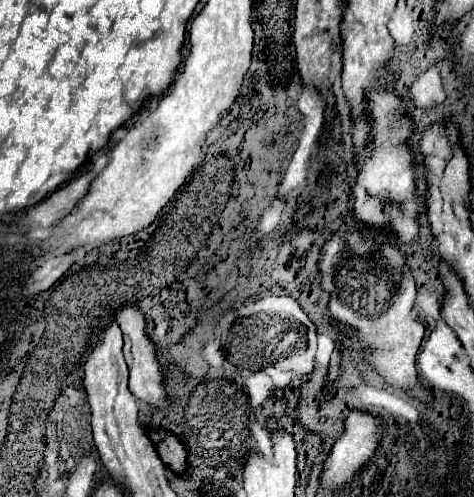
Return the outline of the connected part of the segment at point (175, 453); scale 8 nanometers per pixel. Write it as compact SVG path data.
M150 432L150 438L152 442L158 442L156 450L166 466L172 466L172 470L182 470L182 466L186 466L186 452L182 450L182 444L172 434Z

